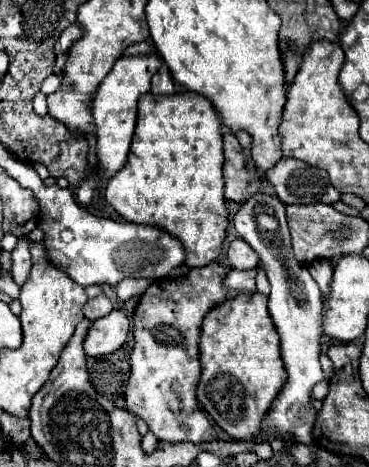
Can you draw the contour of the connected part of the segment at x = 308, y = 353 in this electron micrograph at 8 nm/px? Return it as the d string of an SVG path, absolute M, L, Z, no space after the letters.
M257 193L237 211L233 225L241 239L245 239L261 257L261 267L267 271L271 283L269 295L269 315L281 335L281 357L287 369L287 383L279 397L273 401L271 411L263 425L267 425L269 435L291 433L297 443L311 445L311 429L315 423L317 411L311 403L313 385L323 381L323 371L319 365L321 355L321 337L323 337L323 315L321 305L323 297L309 275L309 271L295 259L291 249L291 237L285 219L285 205L275 195Z

